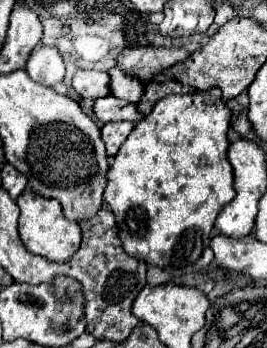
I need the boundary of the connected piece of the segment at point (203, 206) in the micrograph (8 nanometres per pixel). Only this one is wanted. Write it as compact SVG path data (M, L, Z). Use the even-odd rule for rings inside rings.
M209 89L209 91L195 91L191 95L167 95L167 97L159 99L153 105L153 111L135 125L135 129L129 133L127 141L121 145L121 149L113 157L113 163L111 163L109 171L107 171L107 187L105 187L105 193L103 193L103 199L107 201L107 205L111 207L113 215L115 215L119 237L121 237L123 249L127 253L131 253L137 259L143 259L143 261L147 261L151 265L157 265L157 267L169 271L173 277L181 277L181 275L187 275L187 273L199 273L199 271L207 269L213 263L213 251L209 247L211 229L213 229L213 223L215 223L221 207L227 205L235 197L233 169L231 169L231 165L227 161L229 119L231 119L231 111L225 105L225 101L221 99L221 89Z

